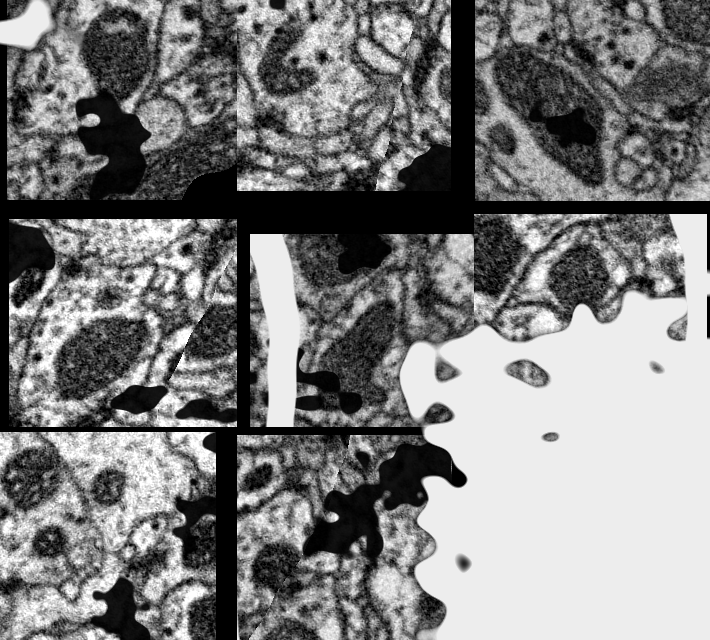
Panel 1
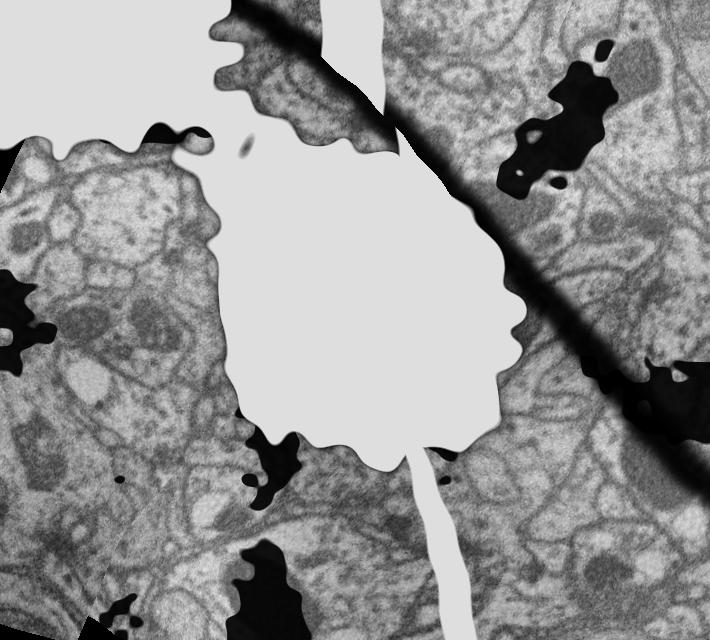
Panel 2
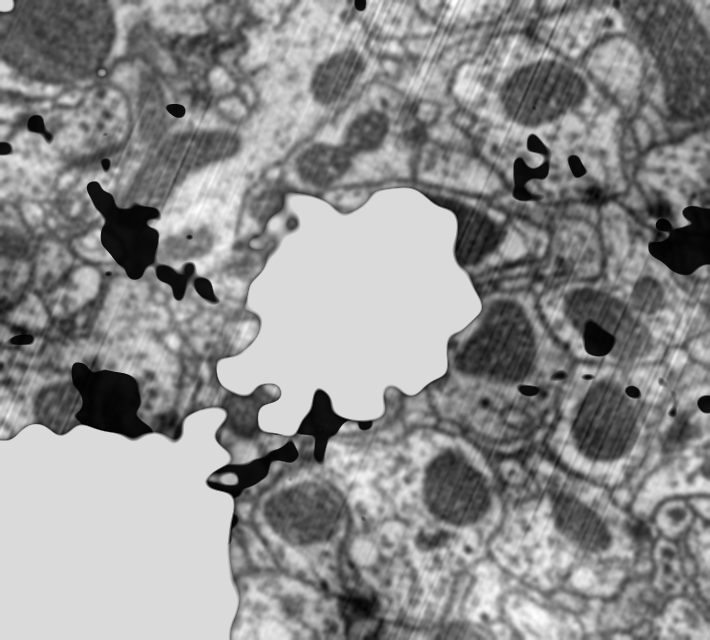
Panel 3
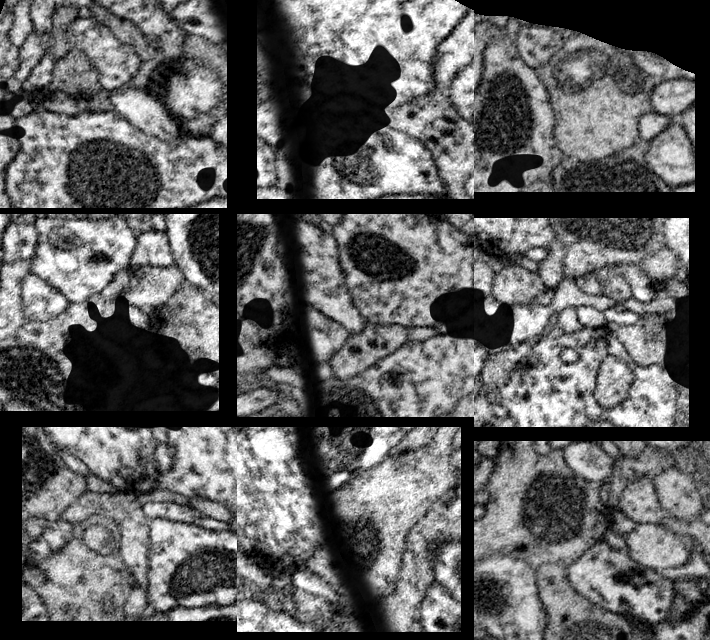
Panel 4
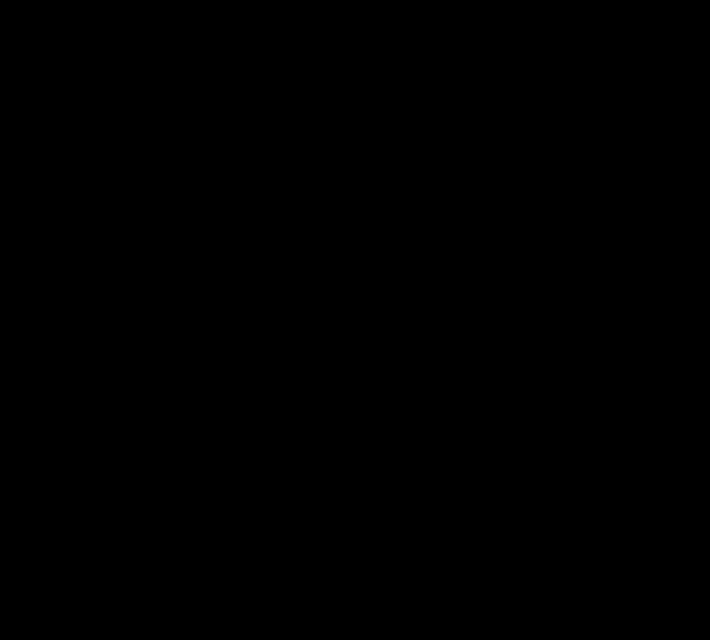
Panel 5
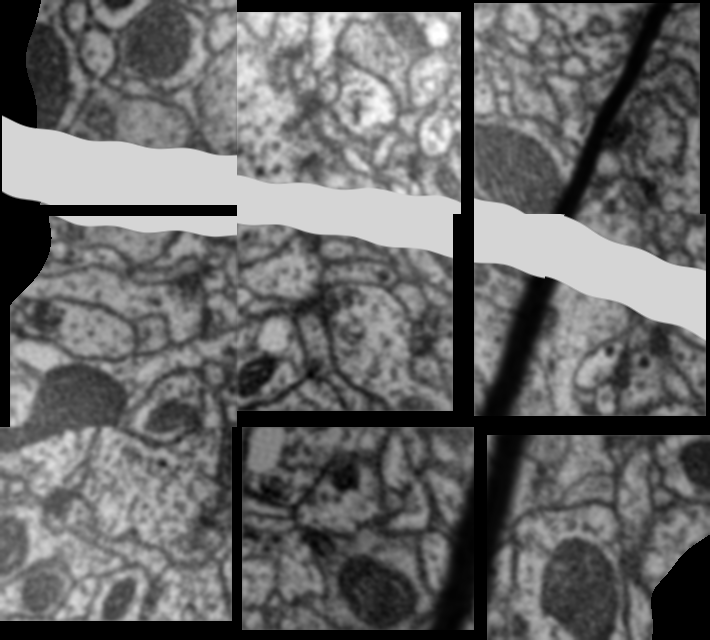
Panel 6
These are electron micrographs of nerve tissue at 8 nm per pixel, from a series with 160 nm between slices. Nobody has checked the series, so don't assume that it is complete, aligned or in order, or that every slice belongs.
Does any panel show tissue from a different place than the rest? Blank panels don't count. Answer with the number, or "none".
none

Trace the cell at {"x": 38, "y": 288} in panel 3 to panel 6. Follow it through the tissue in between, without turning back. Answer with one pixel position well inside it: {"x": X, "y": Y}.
{"x": 430, "y": 76}

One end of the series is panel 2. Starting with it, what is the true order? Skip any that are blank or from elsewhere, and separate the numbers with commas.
2, 4, 6, 1, 3

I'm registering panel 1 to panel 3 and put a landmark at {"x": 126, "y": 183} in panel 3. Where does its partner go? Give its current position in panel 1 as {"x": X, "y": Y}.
{"x": 547, "y": 62}

